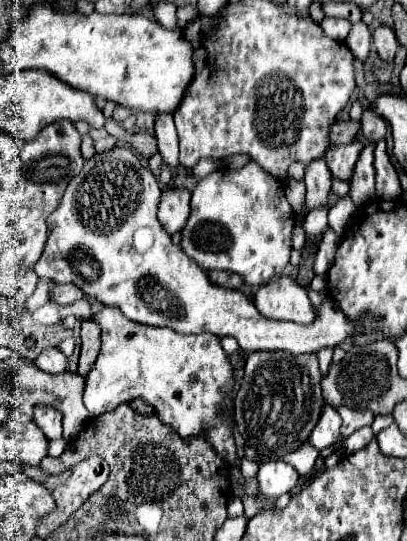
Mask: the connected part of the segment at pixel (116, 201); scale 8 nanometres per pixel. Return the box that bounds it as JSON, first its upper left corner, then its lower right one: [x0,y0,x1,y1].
[33,147,359,355]

